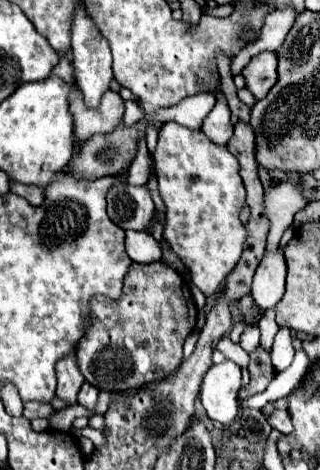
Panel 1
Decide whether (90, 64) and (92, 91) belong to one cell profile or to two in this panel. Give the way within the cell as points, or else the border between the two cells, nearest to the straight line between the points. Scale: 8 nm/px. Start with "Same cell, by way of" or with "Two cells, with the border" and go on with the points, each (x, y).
Same cell, by way of (92, 78)

